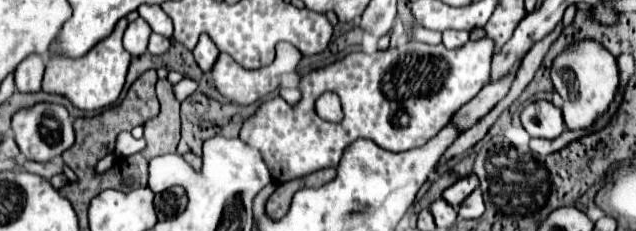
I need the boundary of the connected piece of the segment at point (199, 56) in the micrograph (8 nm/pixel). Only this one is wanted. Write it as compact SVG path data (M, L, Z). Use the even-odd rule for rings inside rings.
M208 34L200 36L200 40L198 40L198 44L196 44L196 48L192 52L194 52L194 60L202 68L202 72L210 72L210 68L214 66L214 60L220 54L216 44L210 40Z

